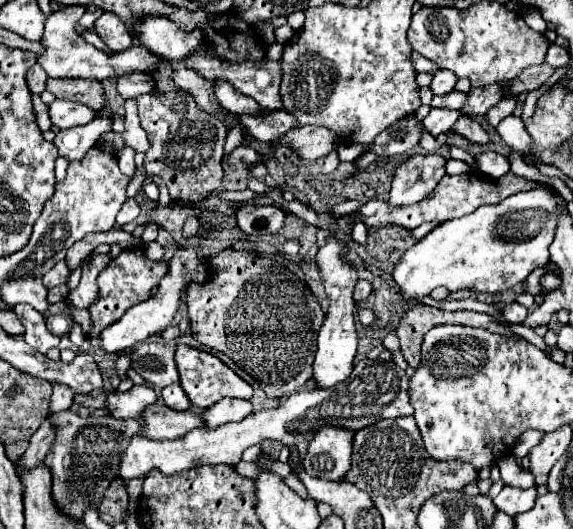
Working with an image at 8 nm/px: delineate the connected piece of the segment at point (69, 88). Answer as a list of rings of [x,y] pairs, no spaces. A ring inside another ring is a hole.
[[[48,80],[46,90],[50,90],[56,98],[62,100],[78,100],[96,112],[106,106],[106,94],[102,82],[96,80]]]

